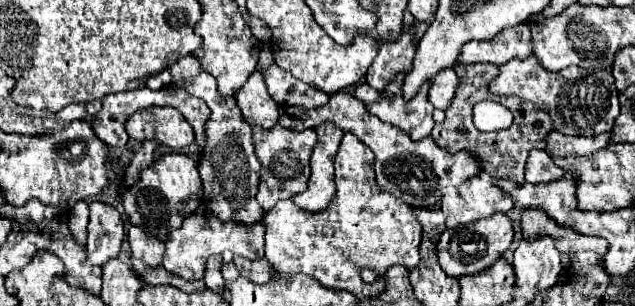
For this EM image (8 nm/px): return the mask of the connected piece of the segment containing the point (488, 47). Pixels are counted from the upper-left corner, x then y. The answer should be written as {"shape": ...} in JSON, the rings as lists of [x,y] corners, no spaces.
{"shape":[[[522,23],[518,27],[508,27],[506,31],[500,31],[494,39],[466,43],[452,67],[470,65],[470,63],[498,63],[498,65],[504,65],[514,57],[526,59],[530,55],[532,55],[530,29]]]}

